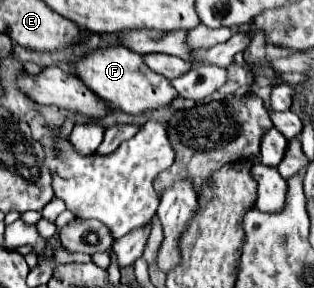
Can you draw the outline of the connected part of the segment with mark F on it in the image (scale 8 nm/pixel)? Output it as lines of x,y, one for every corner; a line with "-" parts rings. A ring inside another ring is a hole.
120,45
116,49
92,51
84,59
70,65
70,71
76,73
100,99
104,99
112,107
118,107
118,109
122,109
126,113
132,113
132,115
142,115
146,111
166,107
178,97
176,89
172,87
172,83
164,75
154,73
144,63
142,55
130,51
124,45

